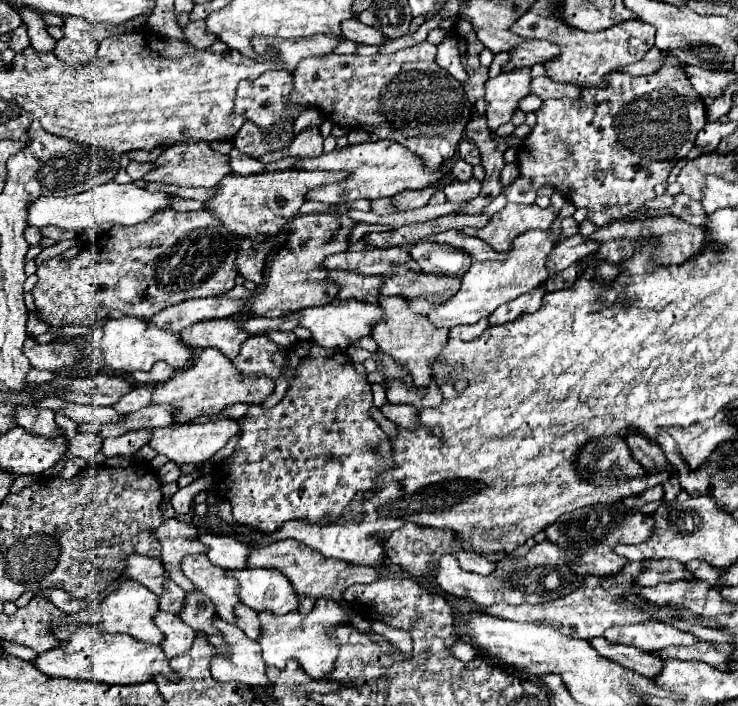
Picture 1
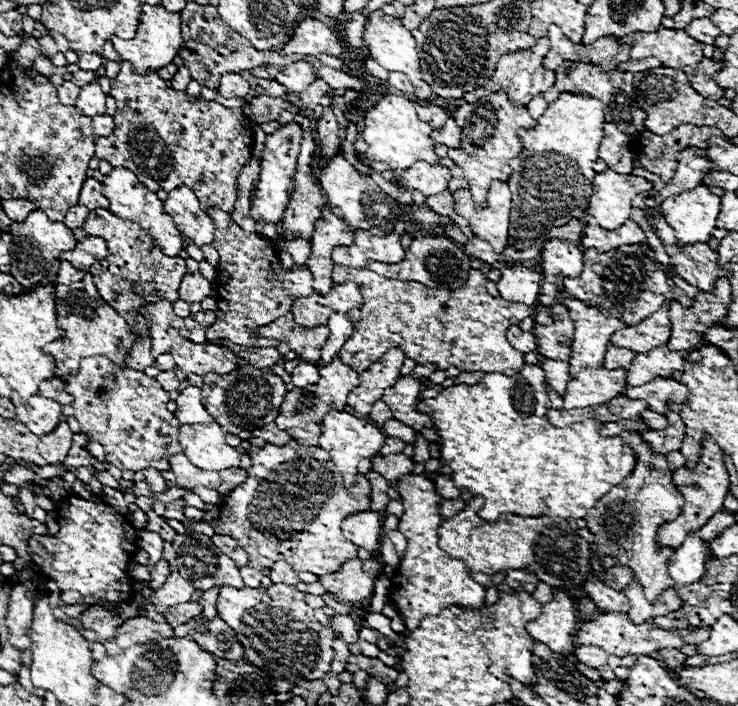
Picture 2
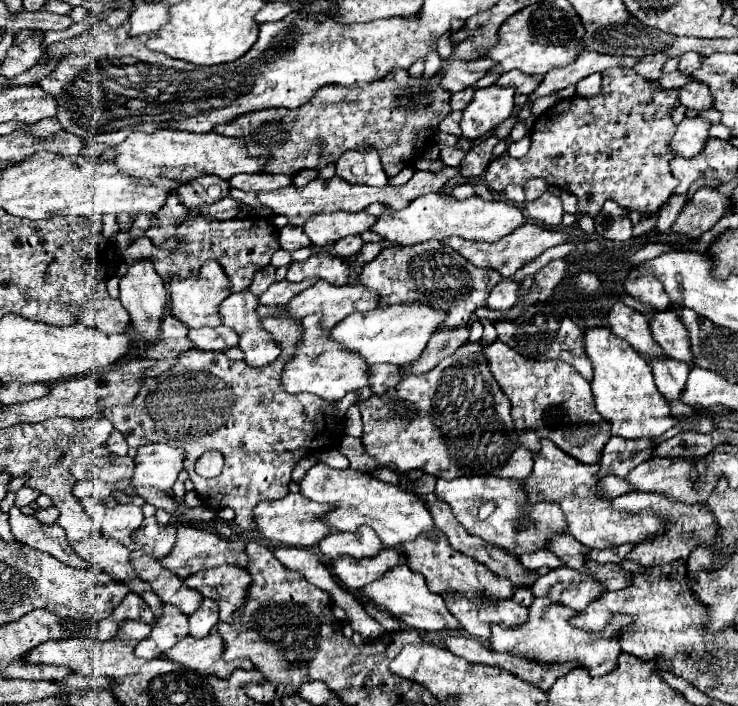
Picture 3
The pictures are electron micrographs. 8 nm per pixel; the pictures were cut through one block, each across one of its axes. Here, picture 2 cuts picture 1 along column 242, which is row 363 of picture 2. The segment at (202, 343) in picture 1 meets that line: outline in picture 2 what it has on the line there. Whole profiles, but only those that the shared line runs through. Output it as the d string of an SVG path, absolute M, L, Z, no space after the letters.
M336 356L336 360L332 360L332 364L326 364L320 368L320 382L316 386L310 386L310 388L294 388L292 392L286 394L282 406L280 406L280 412L278 412L278 418L274 420L276 426L280 430L284 430L286 434L290 434L298 444L304 444L304 446L320 446L318 444L318 438L320 438L320 430L322 430L322 418L324 414L334 406L336 410L344 410L346 406L346 398L348 394L352 392L352 388L358 386L358 374L350 370L350 366L346 364L338 364L340 358Z

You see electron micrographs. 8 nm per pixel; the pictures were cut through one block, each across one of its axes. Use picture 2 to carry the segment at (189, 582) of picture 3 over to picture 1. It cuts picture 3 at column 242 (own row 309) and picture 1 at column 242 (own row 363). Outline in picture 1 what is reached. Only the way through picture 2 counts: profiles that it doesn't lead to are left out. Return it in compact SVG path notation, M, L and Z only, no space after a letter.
M246 568L246 570L232 570L228 574L240 582L240 602L250 606L256 612L268 610L268 612L276 612L276 614L286 614L286 612L298 608L296 592L292 592L292 588L290 588L292 584L288 584L288 580L284 580L284 576L280 576L280 572Z

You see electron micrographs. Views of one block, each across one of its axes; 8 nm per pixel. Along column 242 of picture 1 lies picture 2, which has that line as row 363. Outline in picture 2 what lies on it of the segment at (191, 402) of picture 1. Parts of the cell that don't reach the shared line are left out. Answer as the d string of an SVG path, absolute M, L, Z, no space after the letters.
M400 348L388 350L378 362L360 374L360 384L348 394L348 406L358 414L370 414L376 400L380 400L382 390L392 388L400 378L402 362L406 360Z

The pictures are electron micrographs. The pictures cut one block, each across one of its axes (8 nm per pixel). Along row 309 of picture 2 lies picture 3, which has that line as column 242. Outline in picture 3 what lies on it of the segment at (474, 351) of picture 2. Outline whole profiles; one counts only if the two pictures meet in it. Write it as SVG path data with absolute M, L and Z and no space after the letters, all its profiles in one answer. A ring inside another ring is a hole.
M264 318L262 326L282 348L282 354L272 364L262 368L250 368L242 360L228 360L222 352L188 350L176 358L176 364L168 372L156 378L144 378L140 384L140 392L136 394L132 404L104 410L104 416L114 424L114 428L122 434L128 434L130 448L138 448L150 442L166 442L184 448L184 468L188 470L190 480L194 482L194 490L198 492L202 506L210 510L222 510L226 506L232 508L236 512L236 524L244 532L252 532L254 520L250 510L258 502L278 500L288 494L290 472L302 456L312 454L320 448L328 448L330 444L334 446L342 438L342 422L336 418L334 404L320 400L314 394L288 394L280 384L282 368L294 353L294 344L302 336L300 325L288 318ZM206 450L218 450L224 456L226 468L218 478L200 478L194 472L194 462Z

